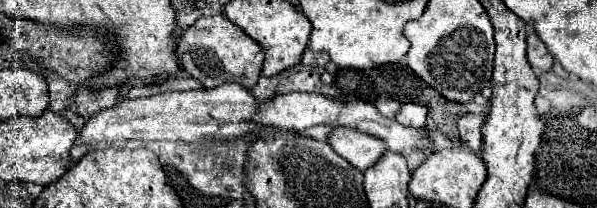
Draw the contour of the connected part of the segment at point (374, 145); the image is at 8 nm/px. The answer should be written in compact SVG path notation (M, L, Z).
M336 128L330 134L328 144L334 150L338 150L338 154L344 160L348 160L362 172L372 164L376 164L378 158L386 152L386 144L382 144L380 138L362 134L360 130L346 130L346 128Z

